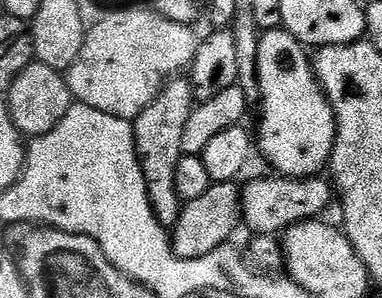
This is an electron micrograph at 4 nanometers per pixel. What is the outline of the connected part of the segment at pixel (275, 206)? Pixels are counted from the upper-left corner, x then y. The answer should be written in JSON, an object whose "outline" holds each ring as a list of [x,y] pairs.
{"outline":[[[327,177],[310,178],[256,178],[253,182],[243,183],[240,191],[240,212],[243,225],[249,226],[256,236],[272,236],[276,226],[287,228],[297,222],[307,222],[321,217],[320,214],[334,202],[334,186]]]}

